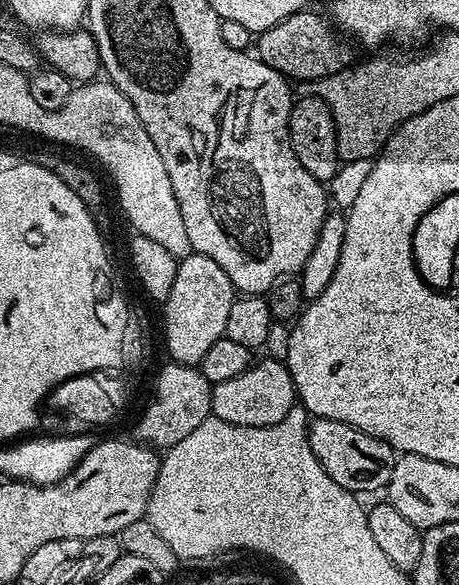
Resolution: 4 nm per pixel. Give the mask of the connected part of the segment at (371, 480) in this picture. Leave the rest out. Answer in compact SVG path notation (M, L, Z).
M328 418L312 419L307 434L313 454L321 460L325 472L329 473L330 478L337 481L341 488L354 494L386 489L397 457L396 451L387 442L369 436L343 421Z

